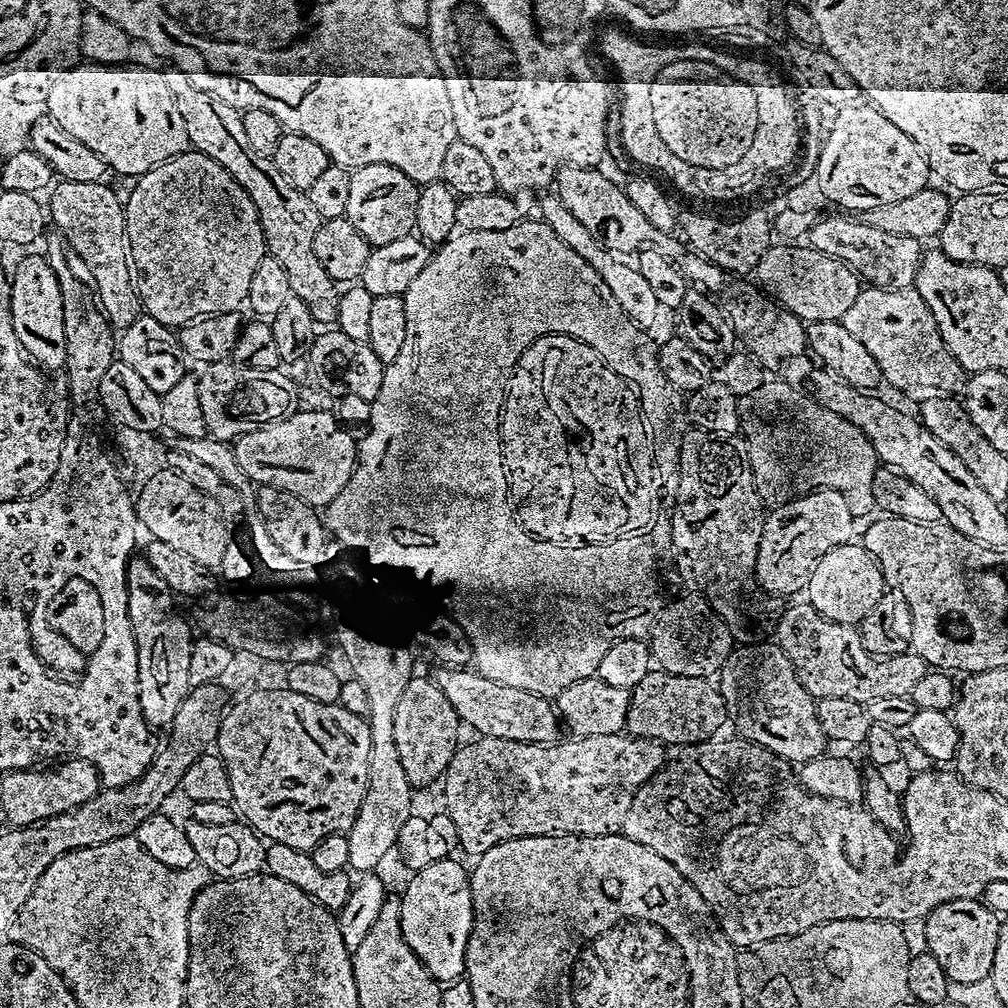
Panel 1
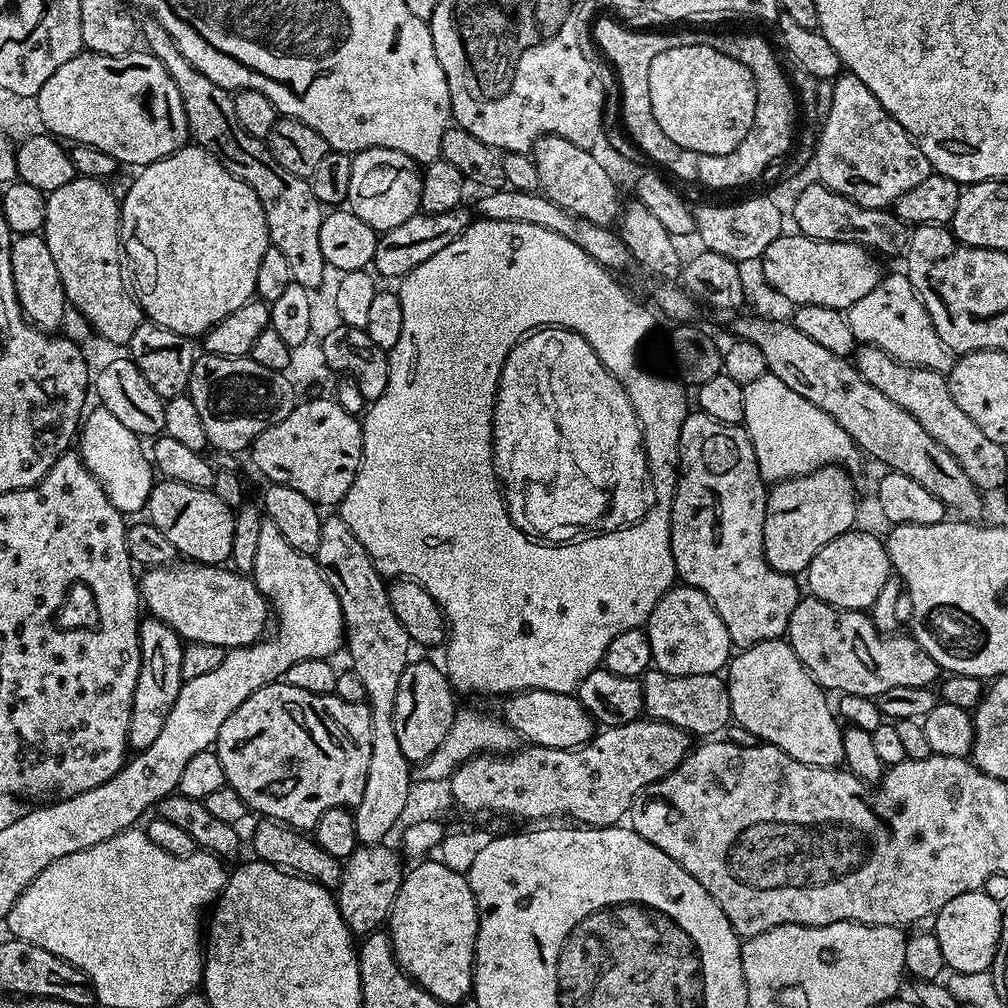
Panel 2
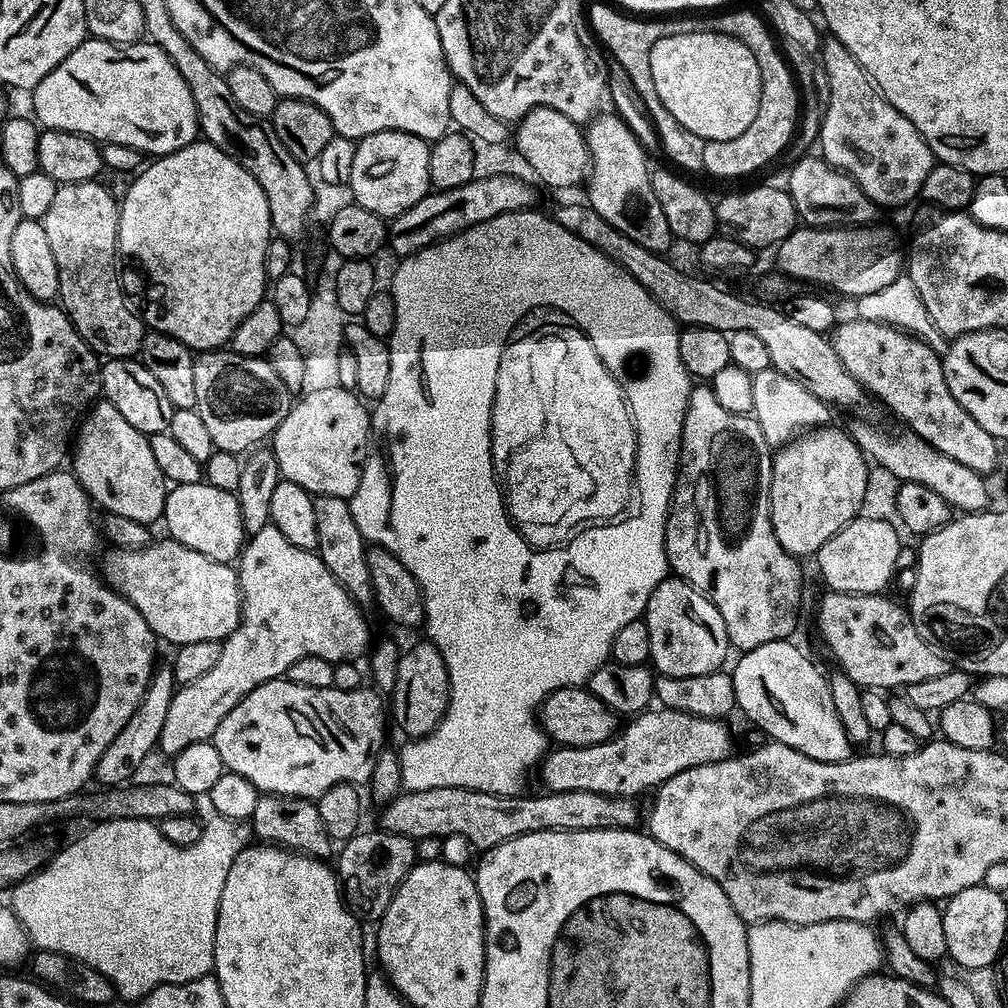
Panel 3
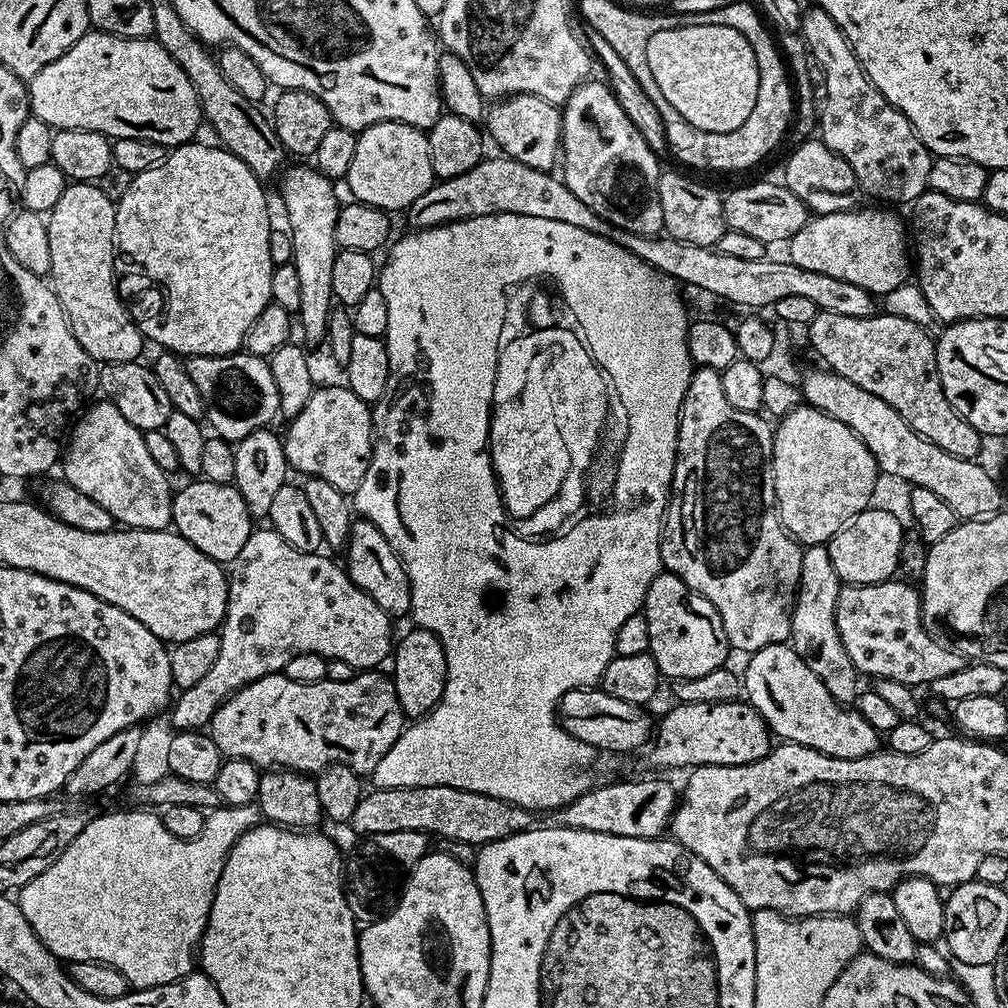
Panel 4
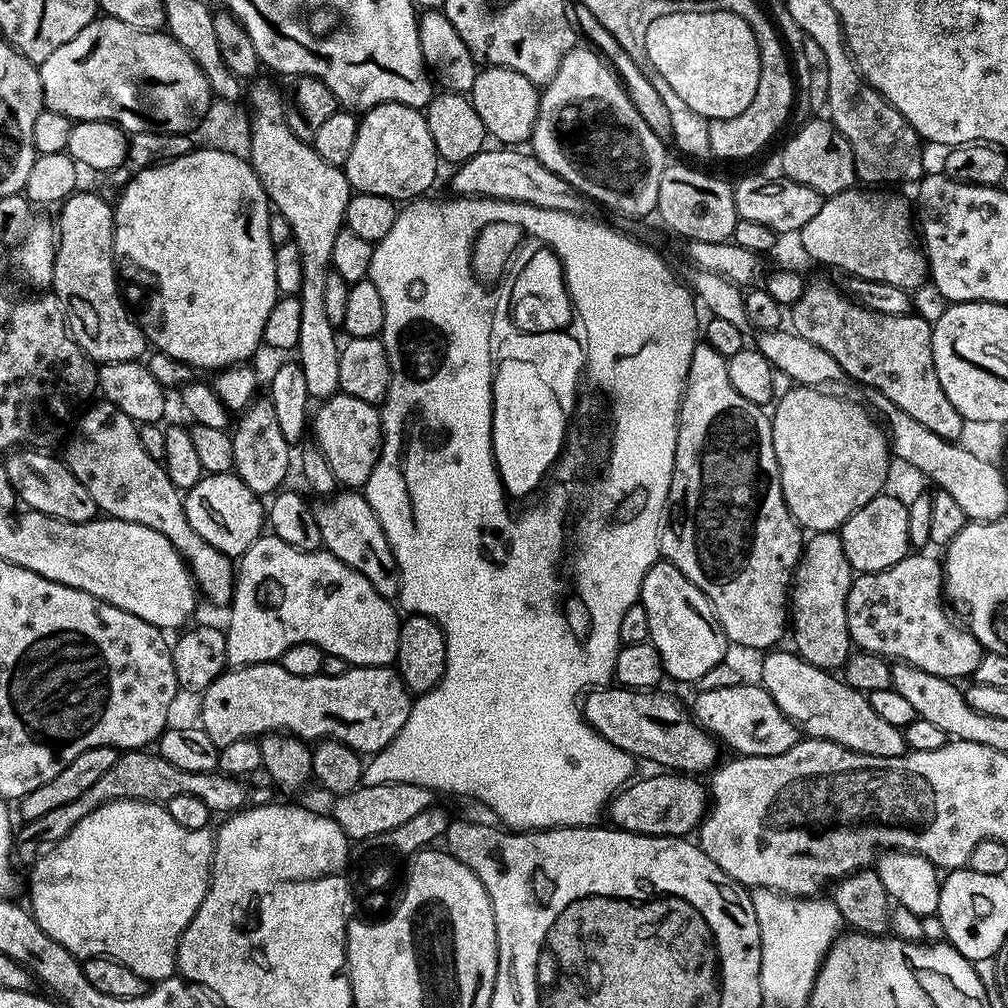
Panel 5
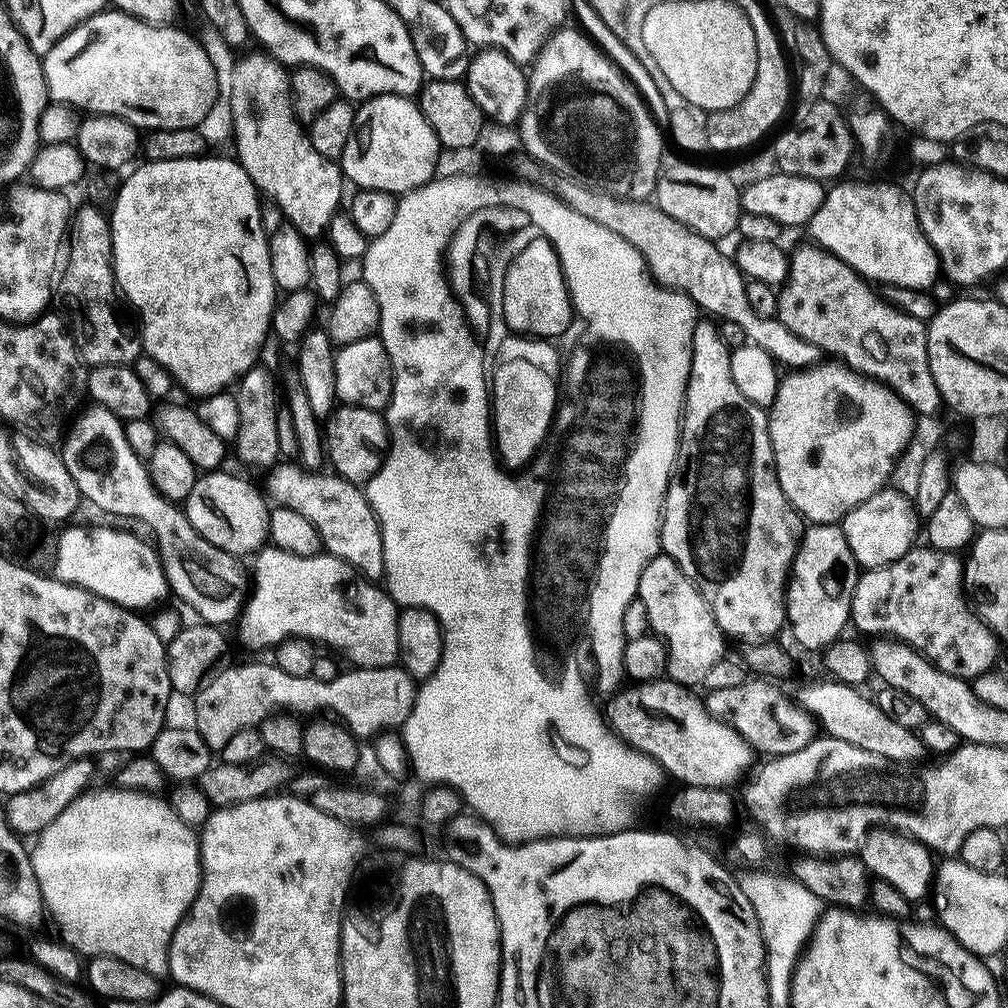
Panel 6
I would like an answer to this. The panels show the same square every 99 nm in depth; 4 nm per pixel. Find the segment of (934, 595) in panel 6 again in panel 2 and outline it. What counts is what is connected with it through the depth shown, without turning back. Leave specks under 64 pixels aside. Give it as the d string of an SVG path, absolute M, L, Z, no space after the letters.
M804 594L790 614L786 639L821 688L829 693L875 698L894 686L927 688L941 679L942 670L934 658L911 635L900 635L885 634L867 611L836 608Z

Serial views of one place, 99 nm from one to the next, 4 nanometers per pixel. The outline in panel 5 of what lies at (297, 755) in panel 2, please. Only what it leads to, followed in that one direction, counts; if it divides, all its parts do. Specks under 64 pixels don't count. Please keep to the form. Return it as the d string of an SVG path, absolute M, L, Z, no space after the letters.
M278 662L271 664L246 664L222 673L199 697L199 727L214 742L216 748L230 746L230 742L259 738L270 732L297 737L305 742L337 740L361 754L375 754L397 736L412 709L413 697L404 685L399 671L392 666L365 668L349 667L337 676L290 674Z

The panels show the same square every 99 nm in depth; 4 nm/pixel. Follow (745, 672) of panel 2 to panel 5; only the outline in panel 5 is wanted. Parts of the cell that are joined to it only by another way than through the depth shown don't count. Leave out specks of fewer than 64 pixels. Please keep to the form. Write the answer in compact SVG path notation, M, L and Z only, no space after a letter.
M772 650L760 664L759 683L774 698L778 710L786 714L800 729L805 737L817 740L829 740L849 748L852 752L861 752L867 756L894 758L906 751L904 734L901 729L890 726L870 706L867 695L855 692L843 679L834 677L823 668L815 668L803 660L795 651L780 652Z

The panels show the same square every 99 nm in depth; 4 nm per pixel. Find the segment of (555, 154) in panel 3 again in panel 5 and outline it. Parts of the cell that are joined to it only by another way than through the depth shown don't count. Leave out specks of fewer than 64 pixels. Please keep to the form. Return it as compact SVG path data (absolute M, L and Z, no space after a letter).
M485 67L477 71L470 91L470 99L474 110L478 110L478 118L482 118L482 126L486 126L489 137L500 146L520 146L532 139L532 127L538 114L540 92L537 85L509 68Z

